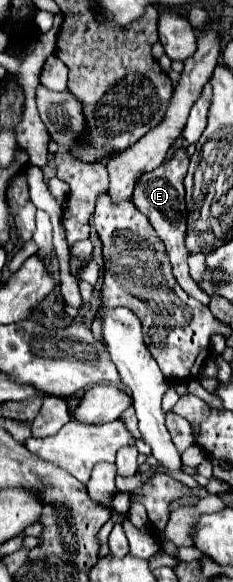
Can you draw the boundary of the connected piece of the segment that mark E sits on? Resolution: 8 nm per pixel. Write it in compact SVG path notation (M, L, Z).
M180 146L178 150L174 150L174 154L172 154L170 160L166 160L164 164L160 164L158 168L154 168L152 172L142 174L136 180L136 188L134 188L134 194L132 194L132 202L134 202L134 206L142 214L148 216L148 220L154 226L156 234L166 244L166 252L168 252L170 262L172 262L172 272L174 272L178 284L182 284L182 288L190 296L194 296L202 304L208 304L210 302L210 296L206 296L206 292L188 274L188 262L186 262L188 252L186 252L186 248L182 244L184 234L186 234L186 206L184 206L184 184L182 184L182 180L186 176L188 164L190 164L190 158L186 154L186 148Z

